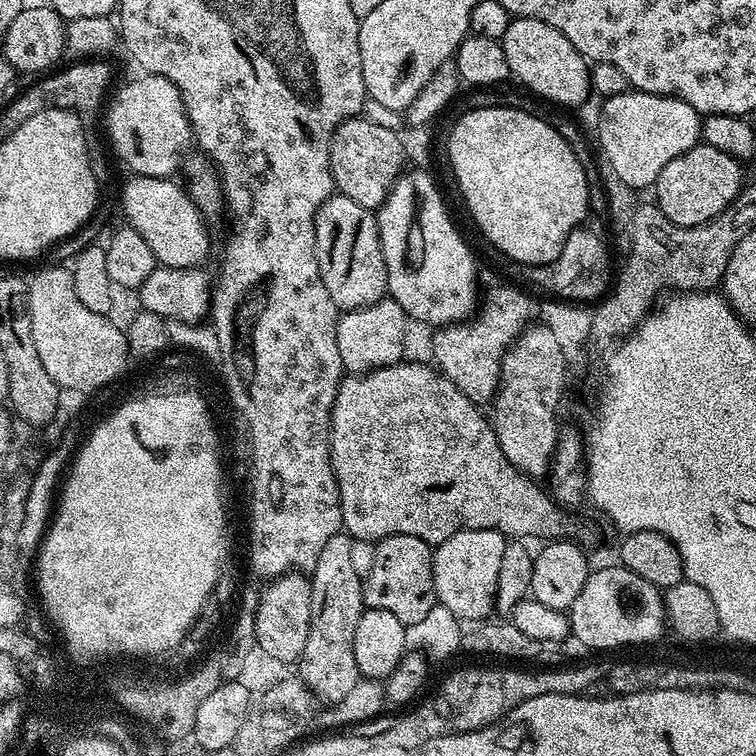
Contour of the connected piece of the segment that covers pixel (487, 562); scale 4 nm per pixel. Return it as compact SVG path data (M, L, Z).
M470 530L451 535L435 547L432 555L432 577L439 605L464 622L487 619L495 607L498 569L507 539L498 531Z

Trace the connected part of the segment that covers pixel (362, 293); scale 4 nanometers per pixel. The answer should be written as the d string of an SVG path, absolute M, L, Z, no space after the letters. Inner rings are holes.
M333 194L316 215L316 261L322 282L326 282L326 291L337 310L365 308L385 299L388 275L373 209L363 208L350 198Z

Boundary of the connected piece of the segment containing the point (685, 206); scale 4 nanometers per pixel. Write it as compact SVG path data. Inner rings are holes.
M698 143L686 154L678 154L674 162L669 162L658 174L654 185L654 203L657 208L678 226L693 228L713 220L722 210L734 202L745 183L741 161L714 146ZM744 180L744 181L743 181Z

